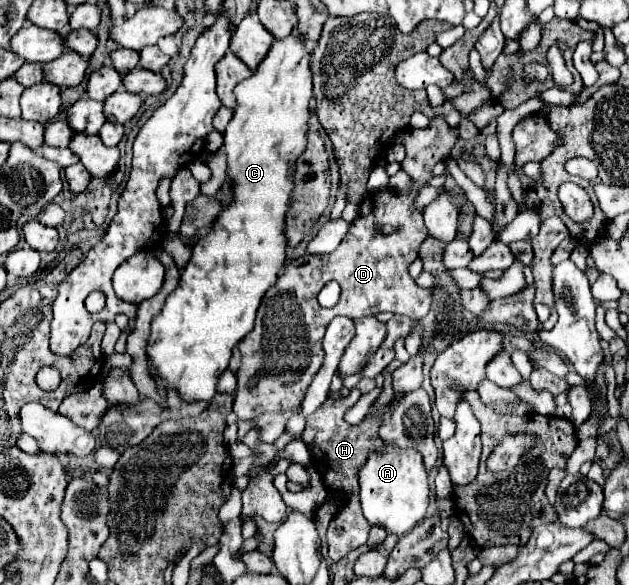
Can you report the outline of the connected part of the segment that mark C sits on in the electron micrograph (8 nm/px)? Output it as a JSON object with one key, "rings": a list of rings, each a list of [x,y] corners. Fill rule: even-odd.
{"rings":[[[293,30],[289,38],[275,40],[257,70],[235,88],[235,116],[223,134],[223,150],[229,164],[227,174],[233,184],[235,200],[217,218],[217,228],[193,246],[193,256],[181,270],[175,292],[167,296],[165,306],[151,322],[147,358],[155,372],[157,390],[163,394],[175,390],[185,402],[209,402],[217,394],[217,380],[227,370],[235,344],[253,330],[261,298],[275,284],[277,272],[283,268],[287,246],[283,224],[289,208],[289,194],[293,190],[295,162],[307,144],[309,100],[313,96],[311,76],[311,46],[307,46],[305,36]]]}

